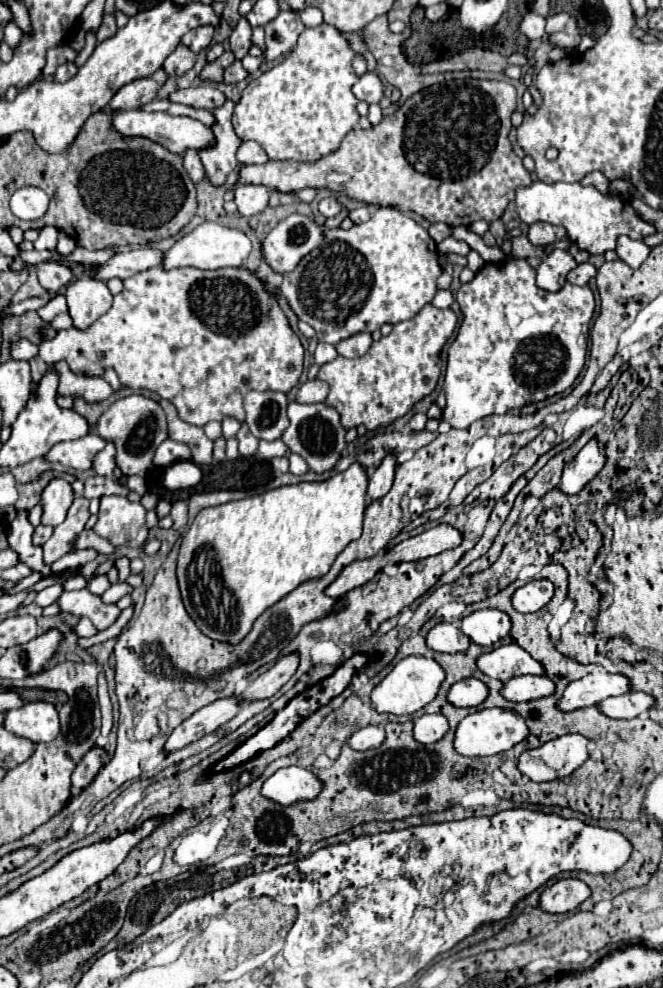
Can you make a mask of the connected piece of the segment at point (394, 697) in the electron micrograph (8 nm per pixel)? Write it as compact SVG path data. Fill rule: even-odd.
M420 655L406 657L394 665L394 669L378 683L372 691L372 703L378 713L392 713L392 715L412 715L420 711L424 705L434 701L438 689L444 681L444 671L434 659L426 659Z

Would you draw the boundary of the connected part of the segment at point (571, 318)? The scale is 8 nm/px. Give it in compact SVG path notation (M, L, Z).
M514 259L506 263L486 263L470 283L458 289L456 301L464 321L448 349L448 367L444 379L448 403L442 413L442 419L454 429L468 429L478 419L494 413L504 415L510 409L546 401L572 387L584 367L588 327L594 315L594 293L588 285L578 287L566 283L556 293L544 291L536 285L536 269L524 259Z

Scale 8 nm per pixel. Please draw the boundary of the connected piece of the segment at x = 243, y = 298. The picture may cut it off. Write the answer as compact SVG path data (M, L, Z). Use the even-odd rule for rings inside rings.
M154 267L154 269L132 275L130 279L124 279L124 289L122 289L122 293L114 295L114 303L108 309L108 313L104 313L86 331L78 331L78 329L70 327L66 331L58 331L54 339L42 341L38 357L48 365L56 363L58 359L66 359L66 363L70 363L70 371L74 371L76 375L100 377L106 369L114 369L124 387L148 389L148 391L160 395L162 399L168 399L176 407L182 421L204 427L208 421L222 421L226 417L234 417L238 421L244 421L242 399L248 391L282 391L282 393L288 393L292 387L296 387L300 381L300 375L302 375L304 347L302 347L298 335L292 331L284 311L280 309L280 305L276 301L276 297L264 289L262 279L258 279L250 269L246 269L246 267L224 267L224 269L216 269L216 271L202 271L196 267L180 267L180 269L168 271L164 267Z

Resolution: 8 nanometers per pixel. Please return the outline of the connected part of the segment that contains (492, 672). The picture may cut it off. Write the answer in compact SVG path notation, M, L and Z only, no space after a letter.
M516 643L502 645L490 653L480 655L476 665L484 675L504 683L518 675L544 675L544 665L532 659L530 653L522 651L522 647Z

